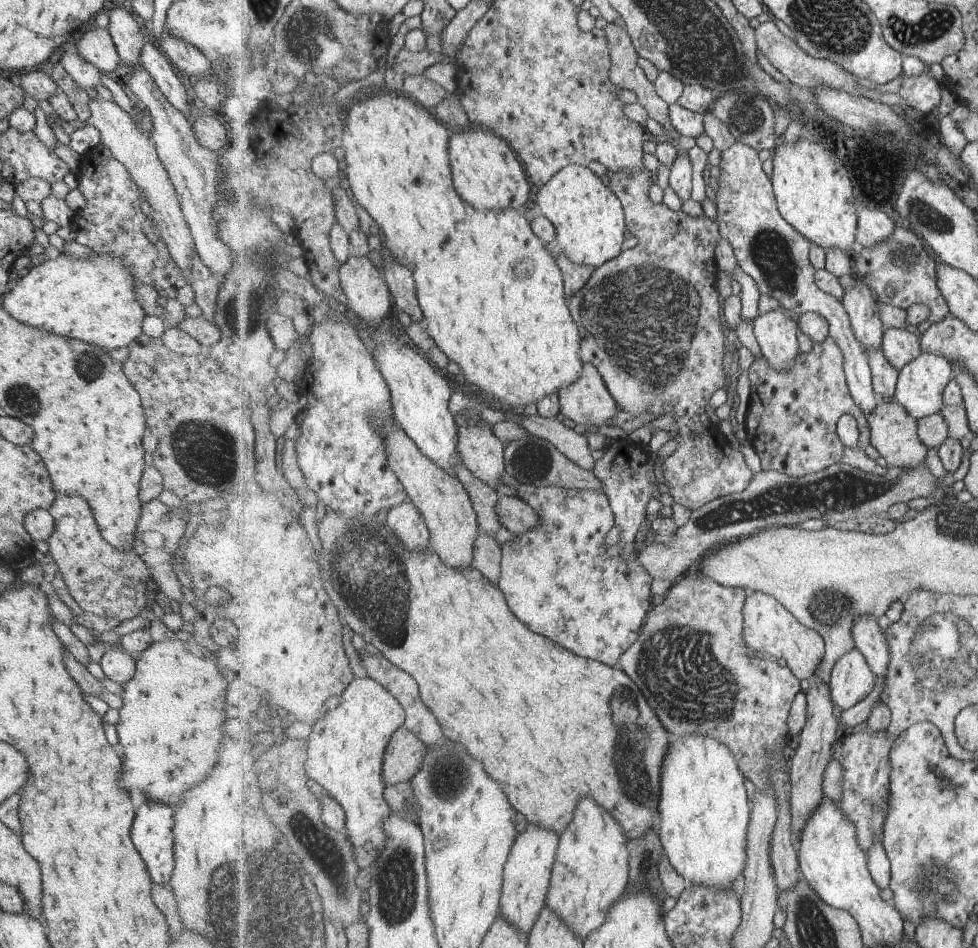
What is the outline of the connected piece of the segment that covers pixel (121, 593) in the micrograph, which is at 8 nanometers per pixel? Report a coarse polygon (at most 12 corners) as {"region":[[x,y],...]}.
{"region":[[79,495],[46,511],[48,553],[82,612],[139,615],[150,572],[101,538]]}

